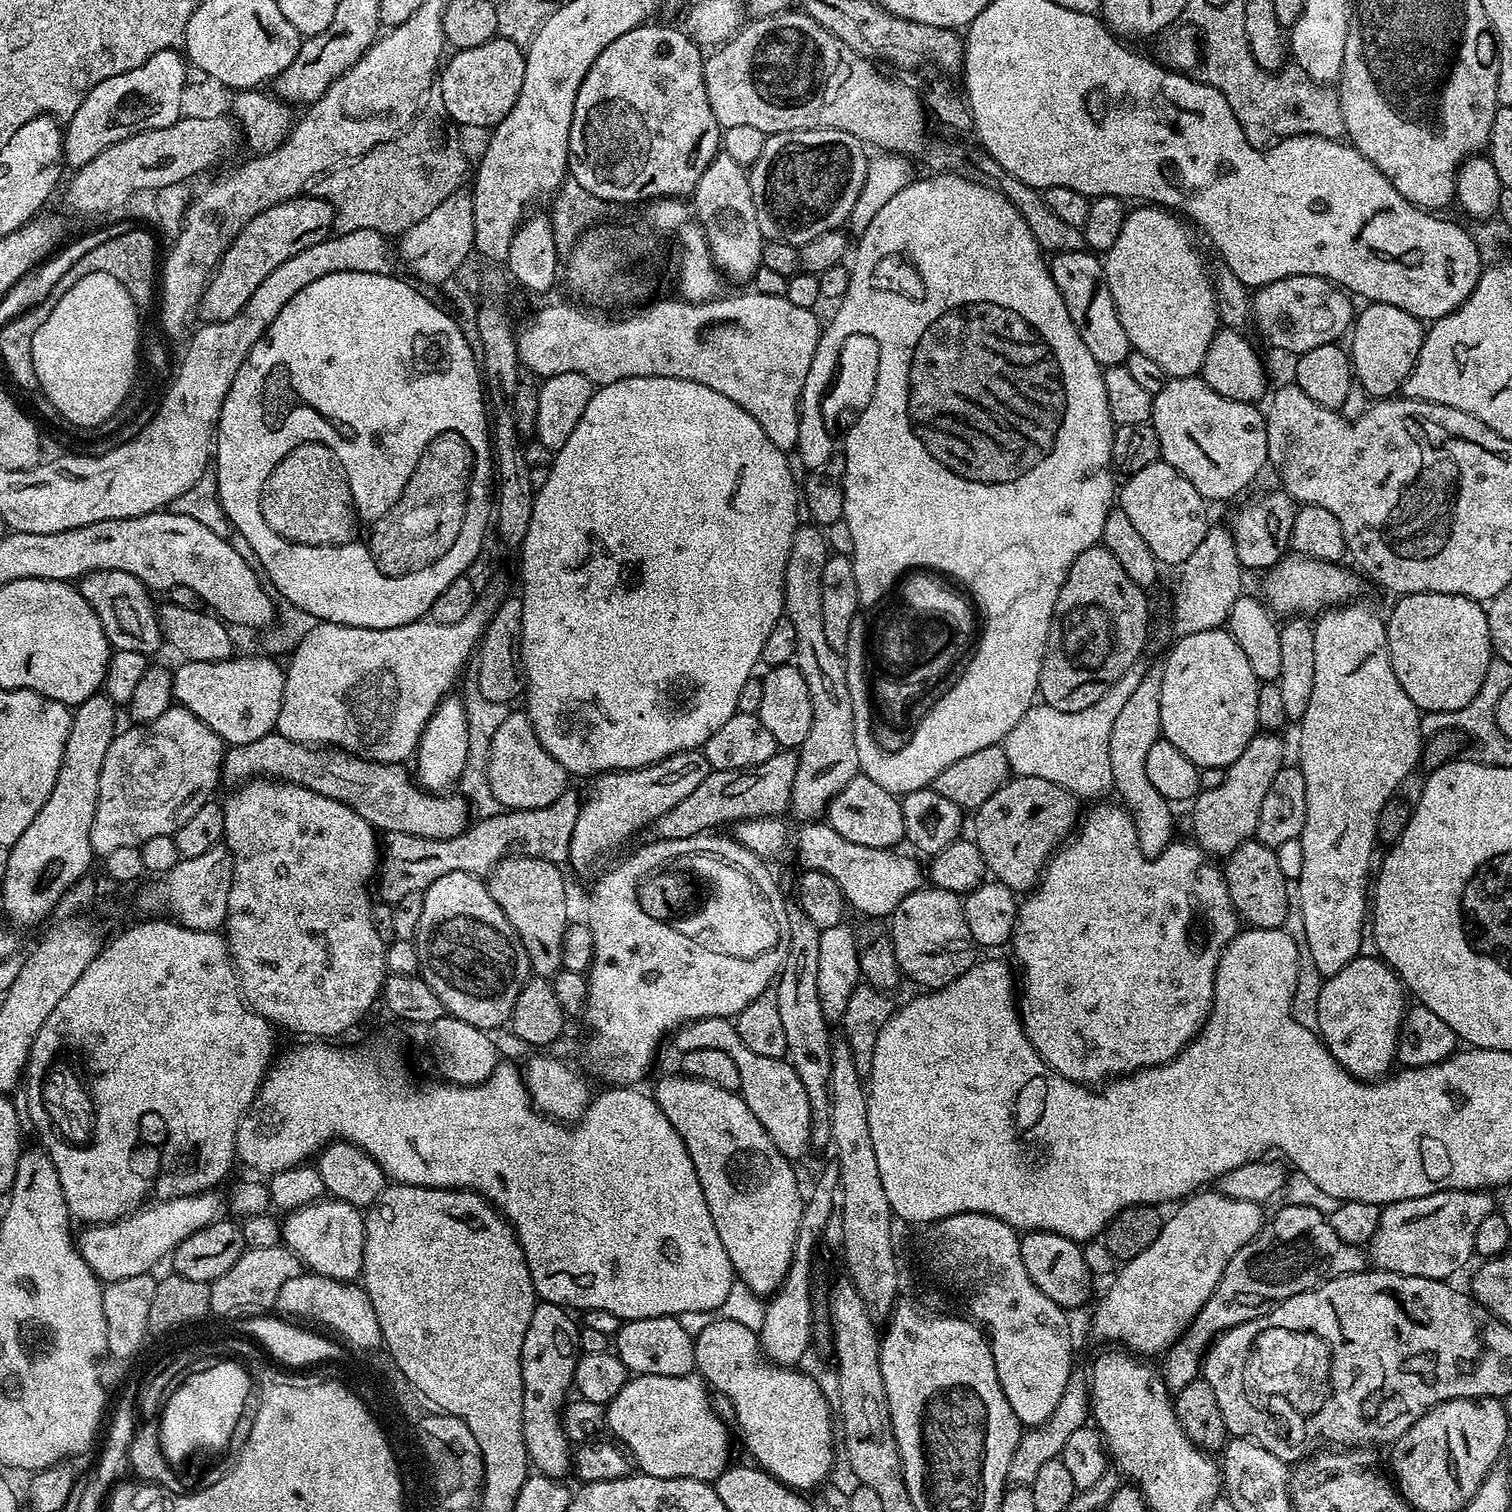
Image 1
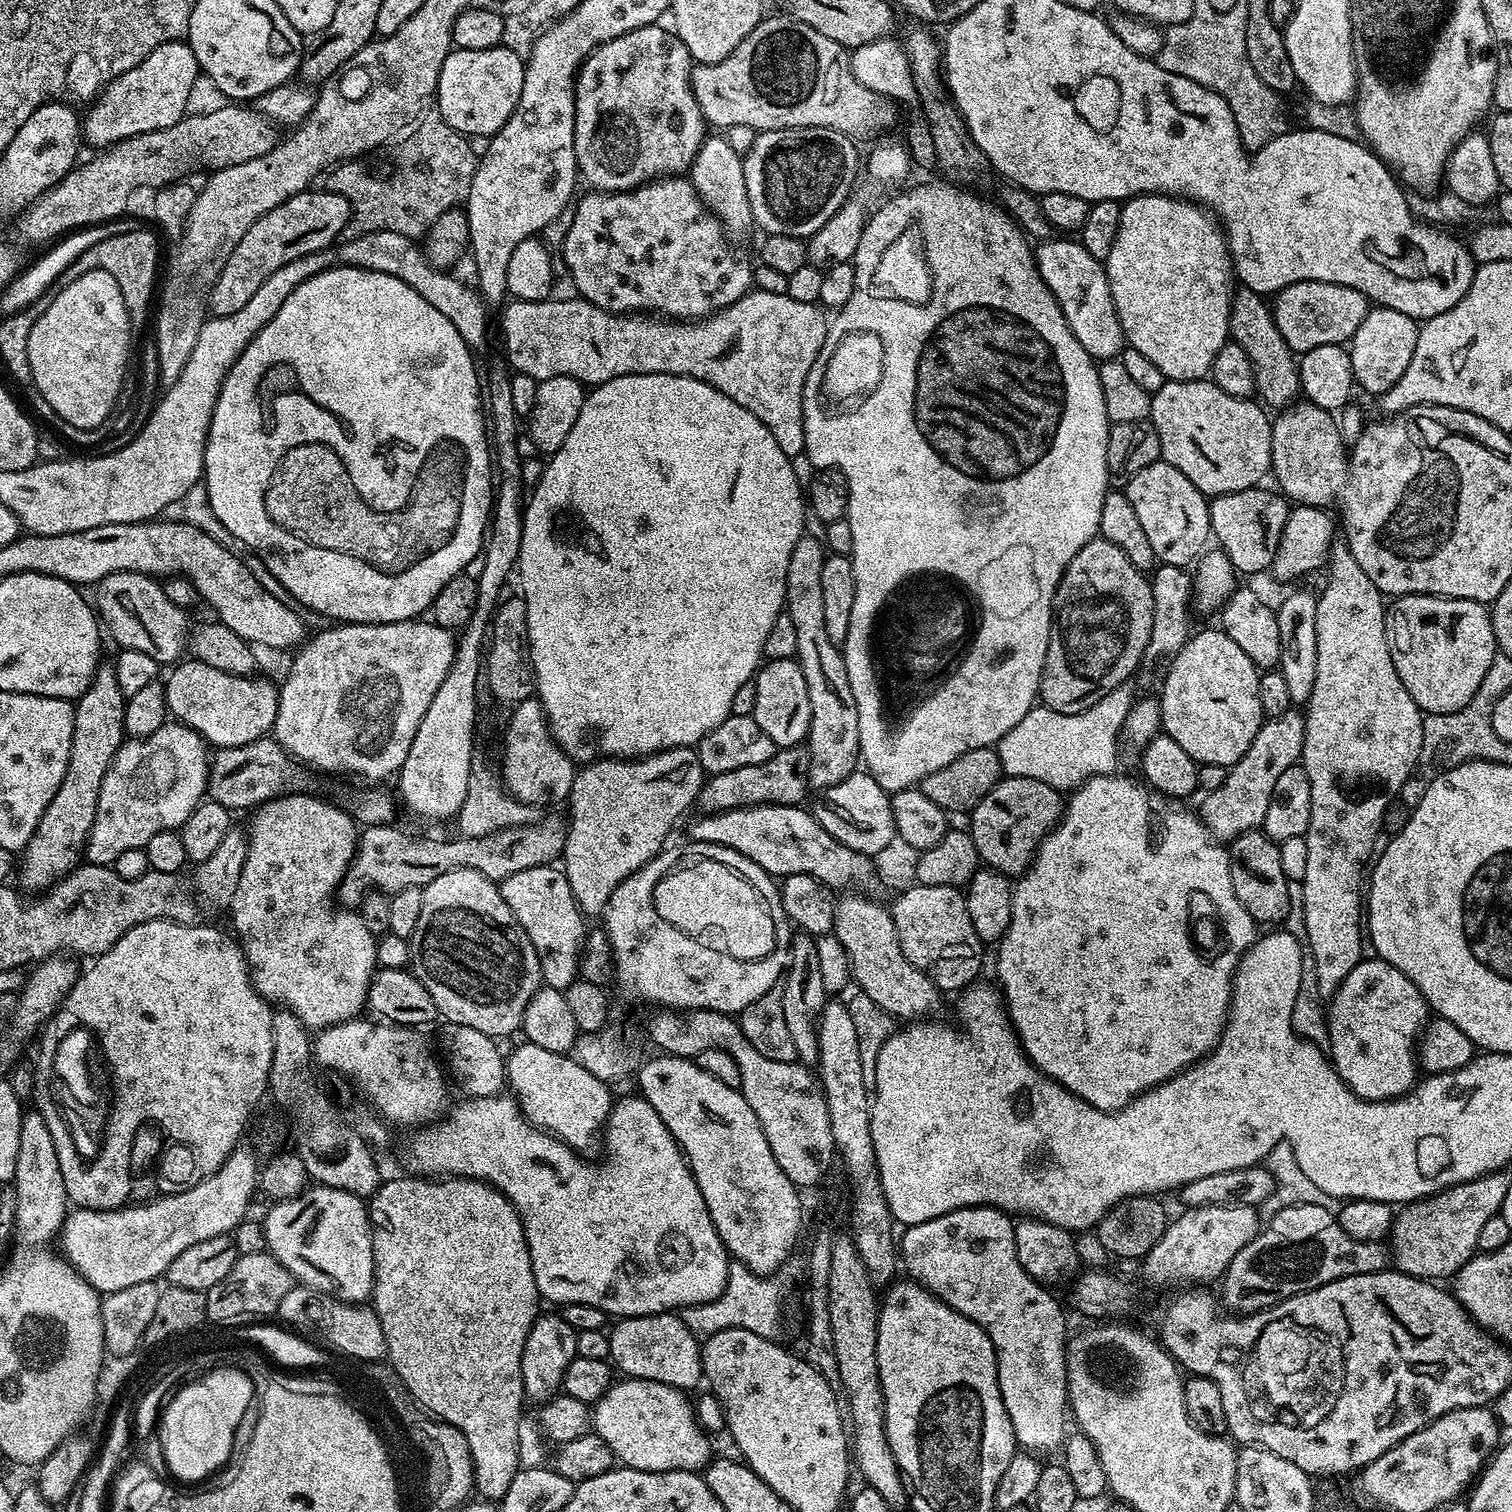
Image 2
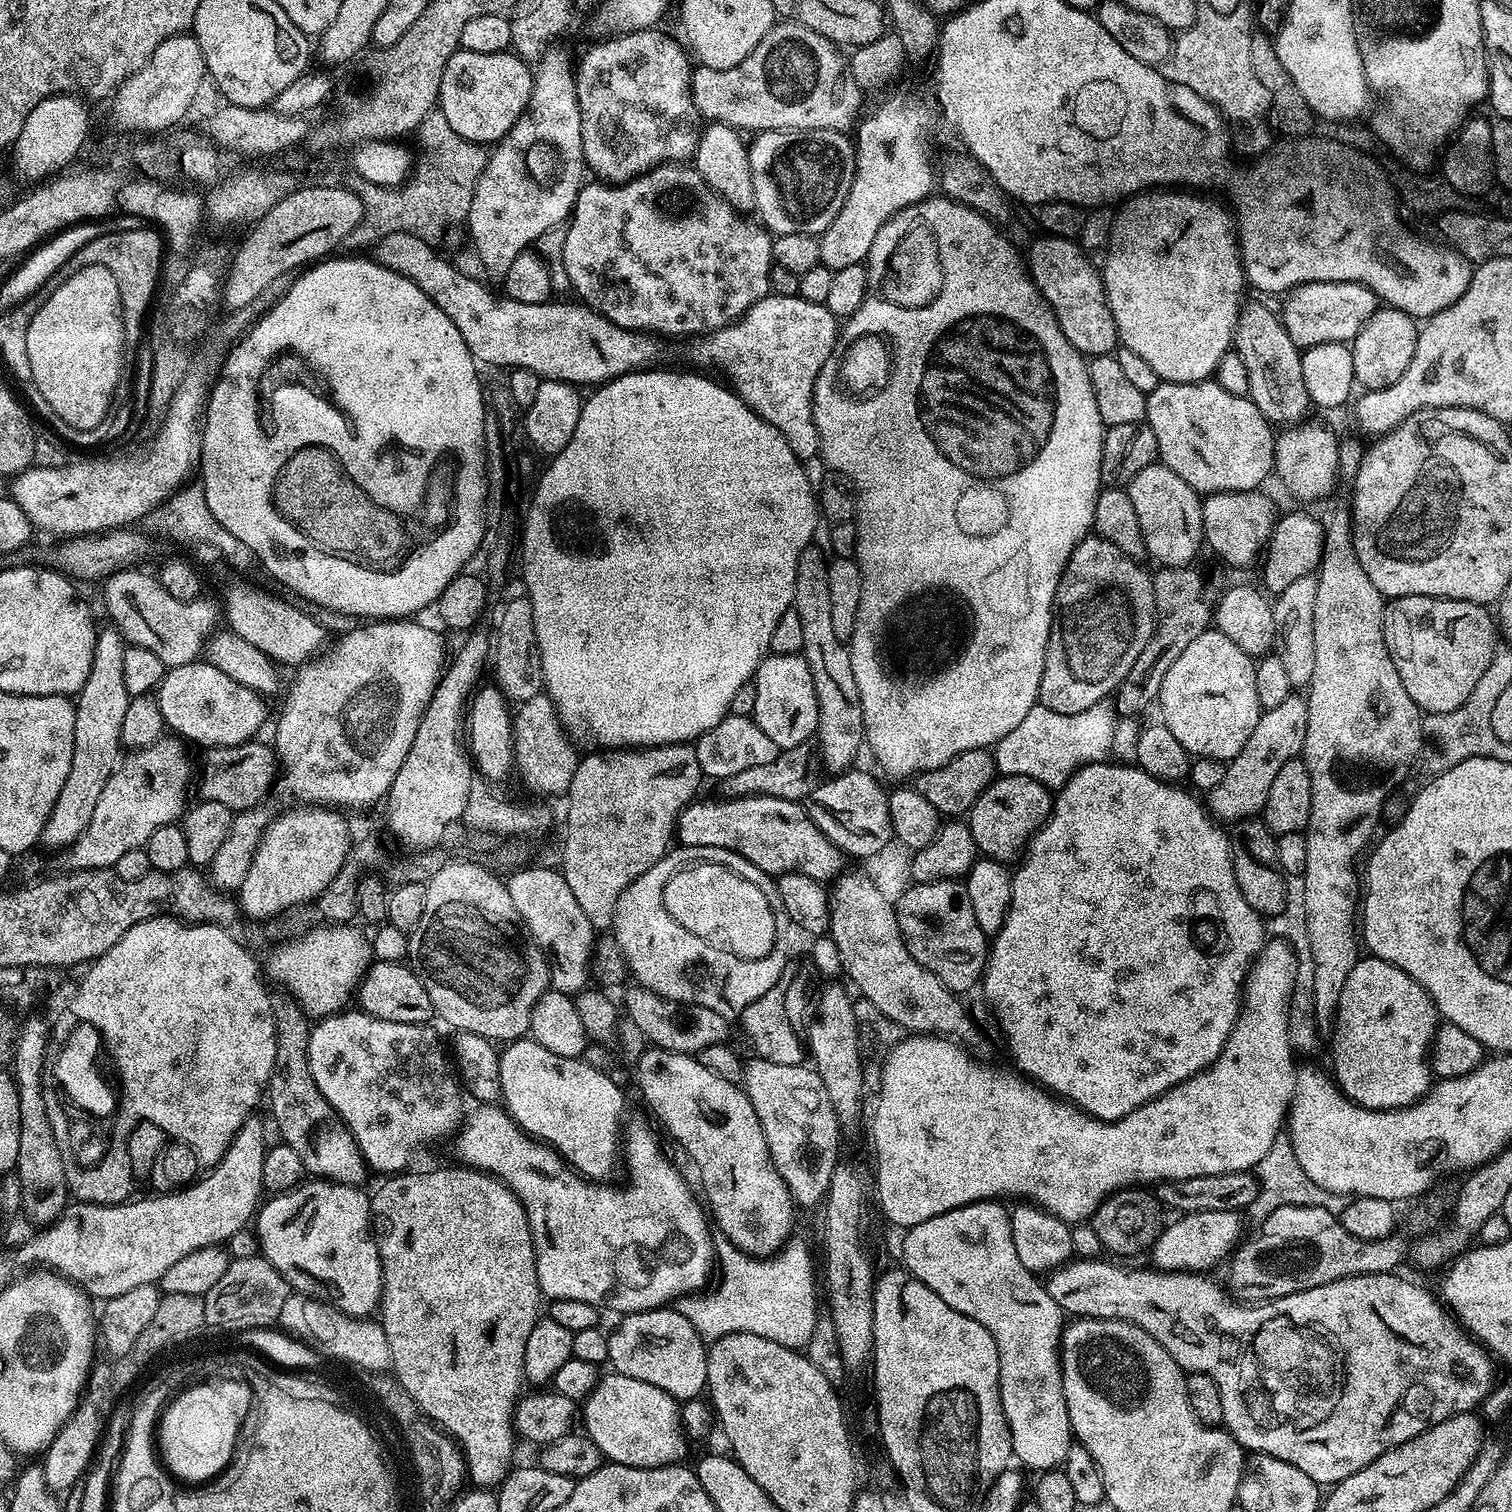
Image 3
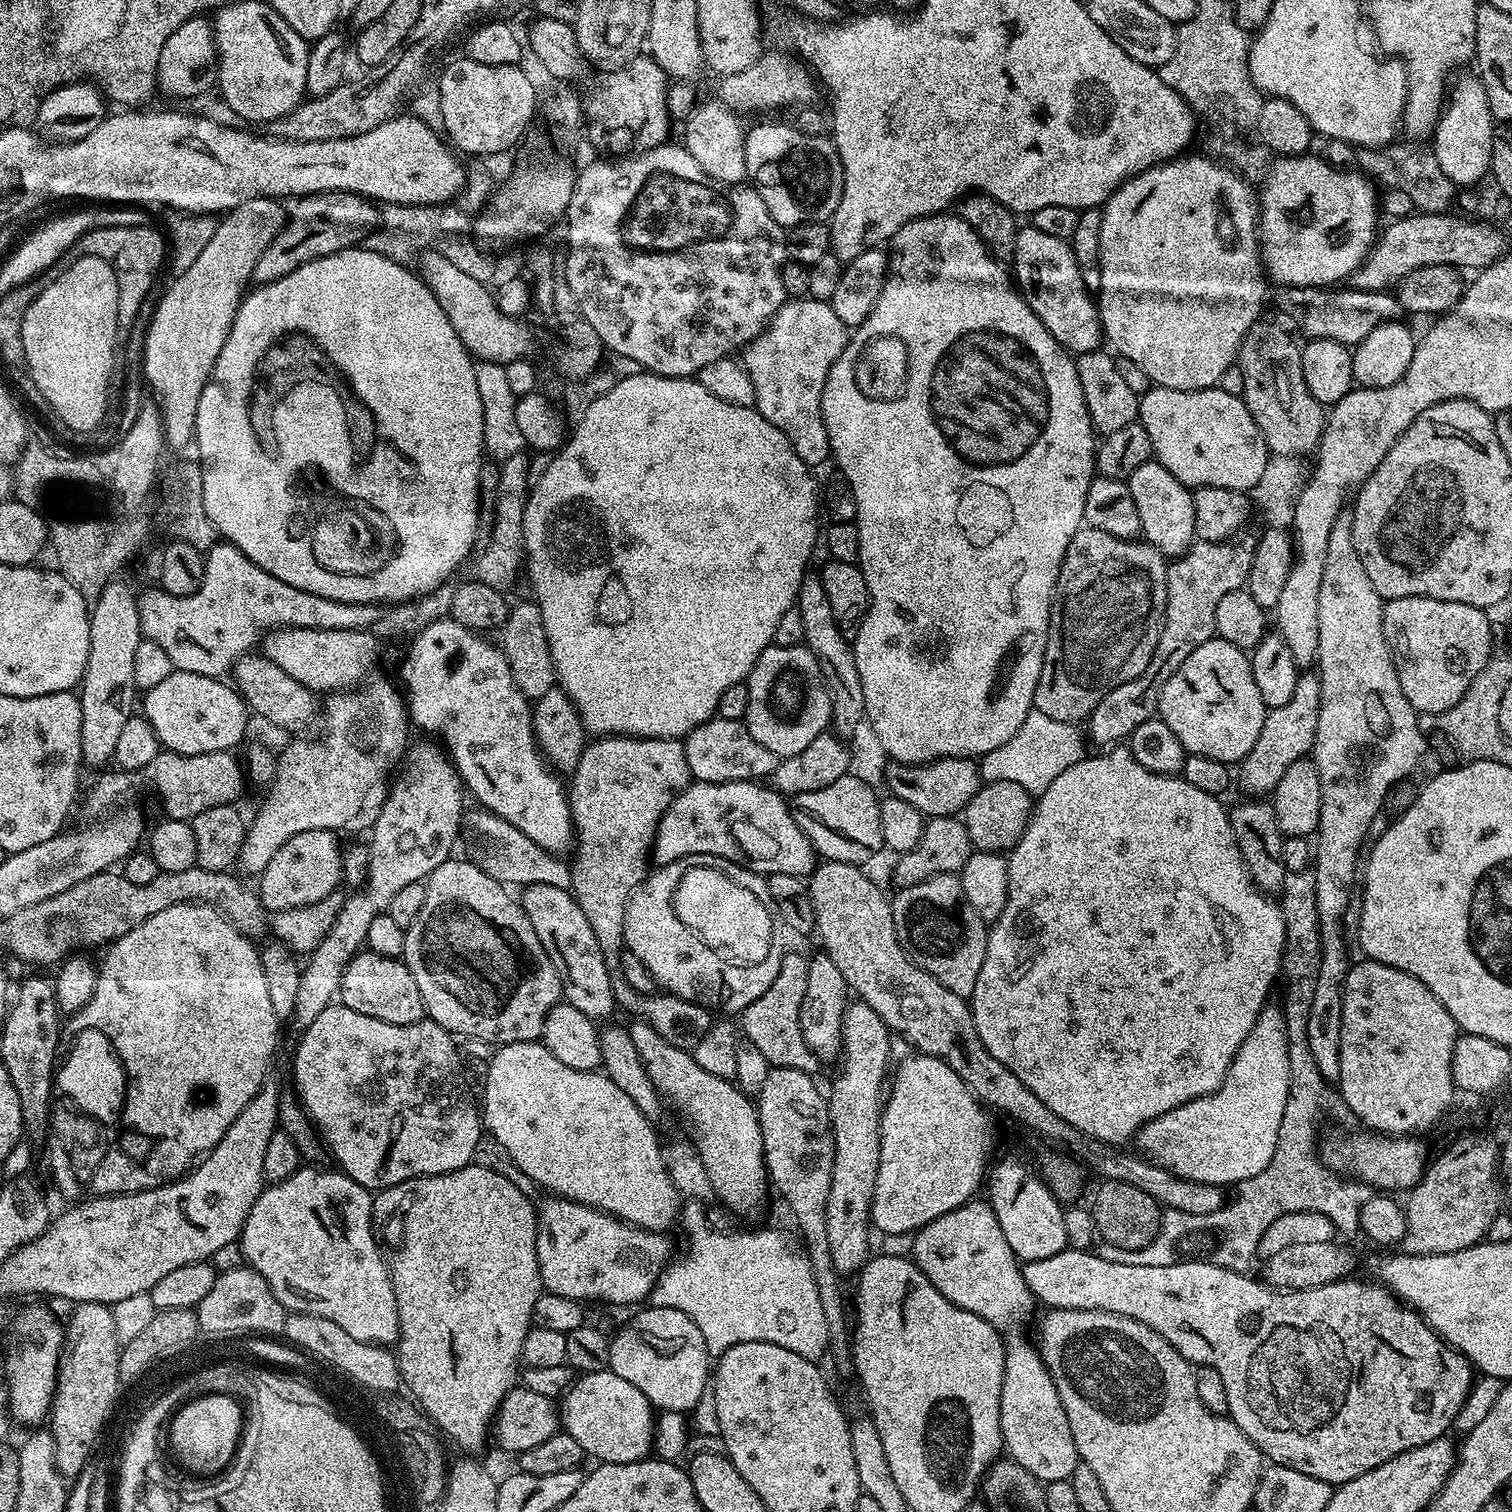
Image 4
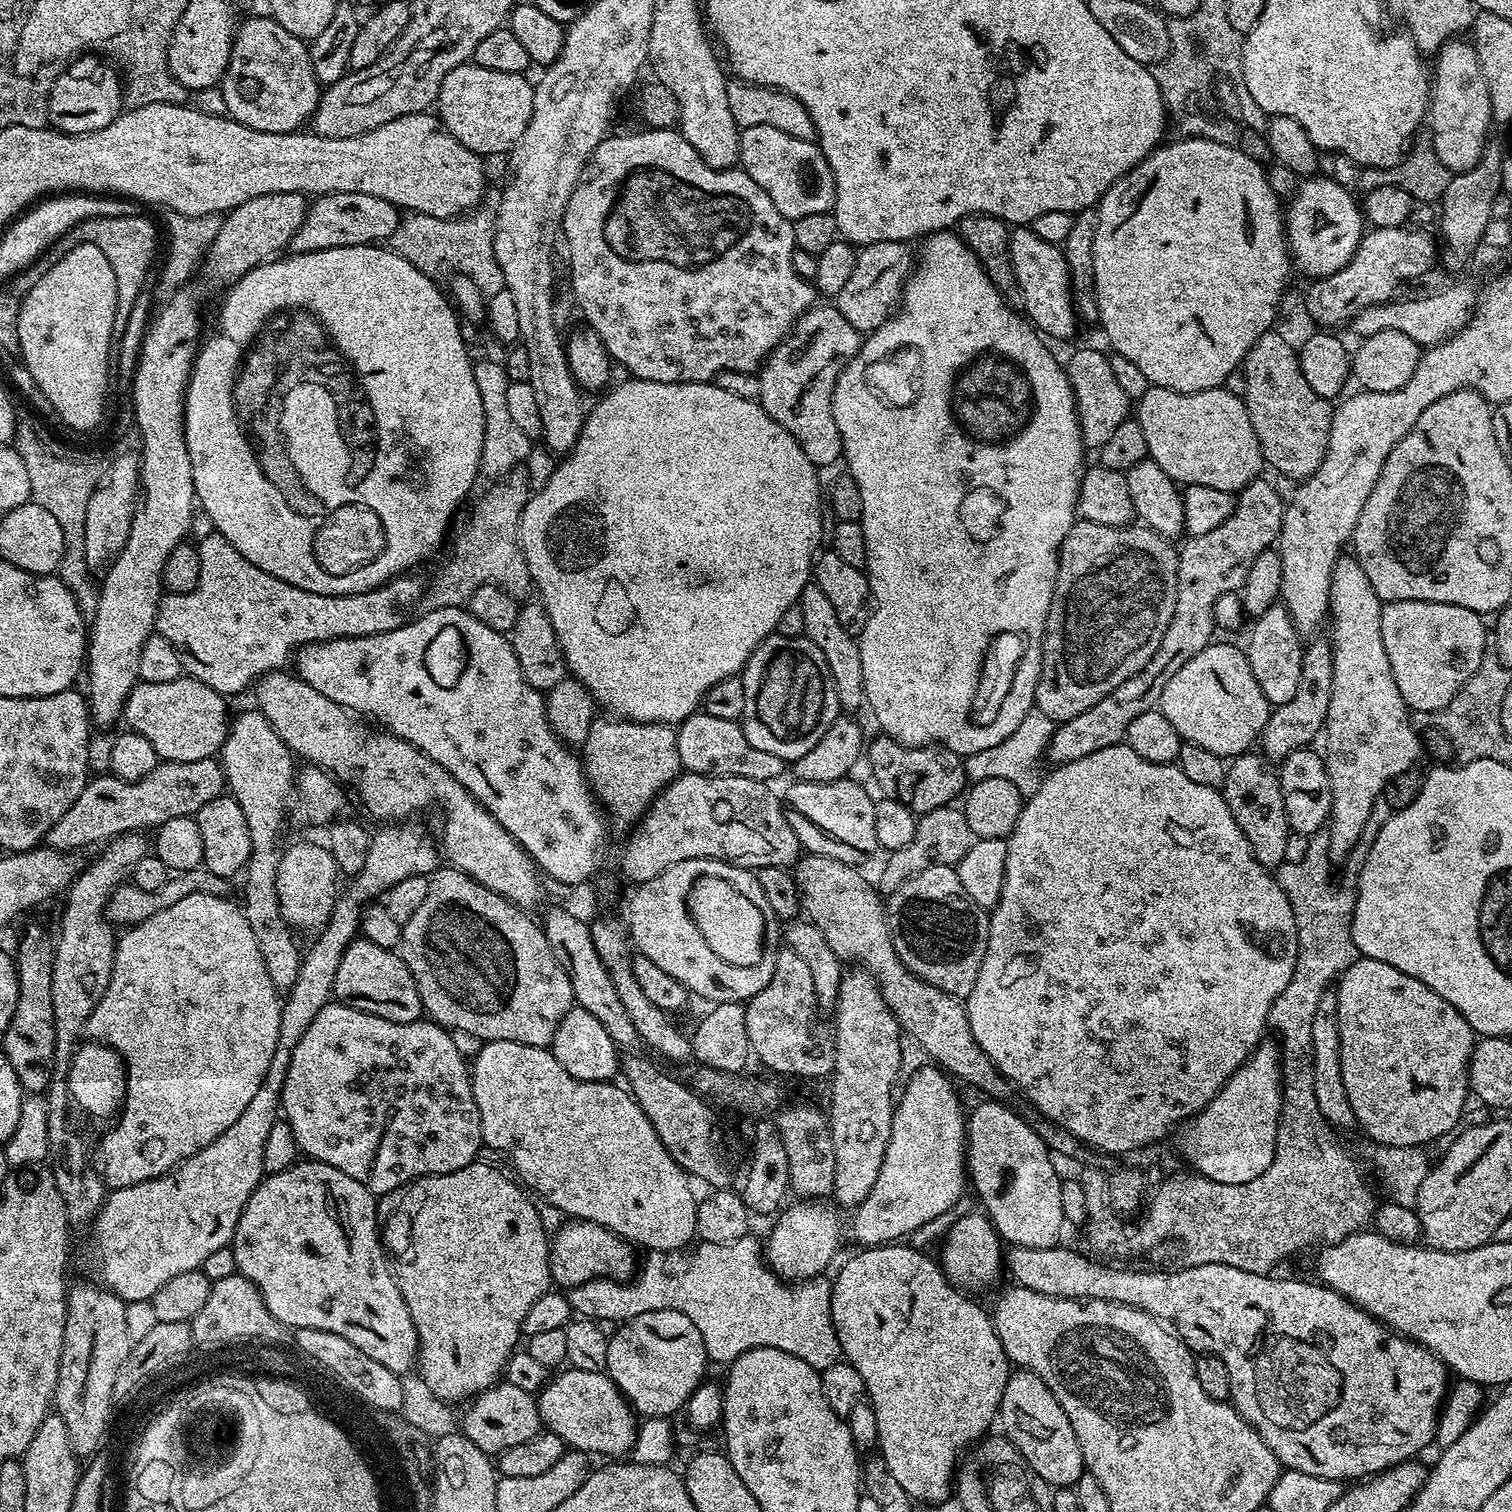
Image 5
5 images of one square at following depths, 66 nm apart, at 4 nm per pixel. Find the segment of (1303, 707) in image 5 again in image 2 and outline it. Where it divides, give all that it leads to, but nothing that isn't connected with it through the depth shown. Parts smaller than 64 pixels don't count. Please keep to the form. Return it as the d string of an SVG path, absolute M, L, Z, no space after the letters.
M1289 710L1265 719L1254 742L1250 742L1250 750L1246 750L1246 754L1242 754L1242 758L1228 768L1226 782L1222 782L1218 790L1207 793L1198 807L1198 815L1210 834L1221 842L1231 842L1234 837L1249 832L1251 828L1260 828L1266 818L1266 806L1270 806L1270 794L1282 770L1297 763L1303 750L1303 711Z

